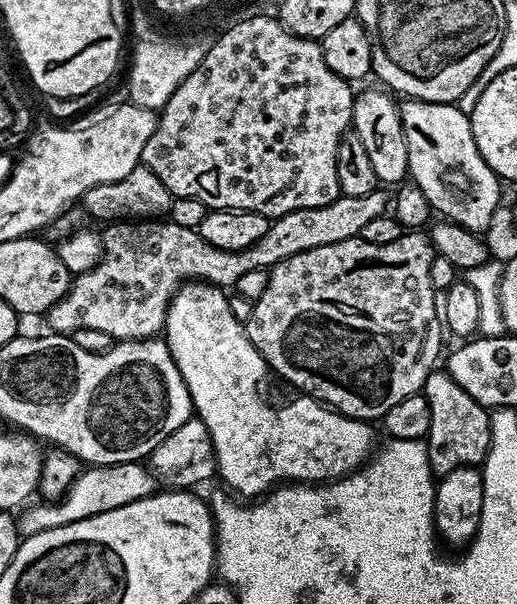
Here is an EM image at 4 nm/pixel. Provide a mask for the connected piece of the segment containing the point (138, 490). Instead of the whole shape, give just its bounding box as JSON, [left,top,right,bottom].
[16,462,160,538]

